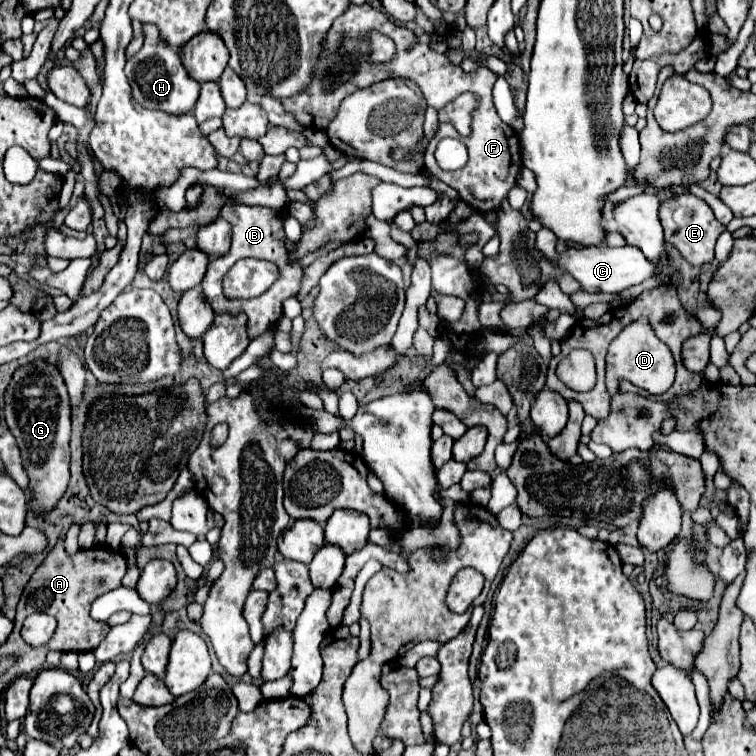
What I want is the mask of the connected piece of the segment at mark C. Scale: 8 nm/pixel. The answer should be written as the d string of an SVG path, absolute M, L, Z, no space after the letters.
M541 228L537 232L537 248L559 268L565 268L567 272L571 272L575 276L575 280L579 280L581 288L587 292L621 292L625 288L631 288L647 278L653 278L659 274L659 270L663 268L663 264L659 262L651 262L643 256L643 252L639 252L639 248L635 246L621 246L621 248L607 248L607 246L587 246L583 250L577 248L569 248L563 256L555 254L555 244L557 238L551 230Z

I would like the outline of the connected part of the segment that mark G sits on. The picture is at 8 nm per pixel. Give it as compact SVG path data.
M35 360L27 366L19 366L5 390L3 414L11 434L19 444L23 468L29 476L29 490L33 494L33 502L29 502L29 506L35 514L49 512L69 484L71 460L71 404L59 366L47 360Z

